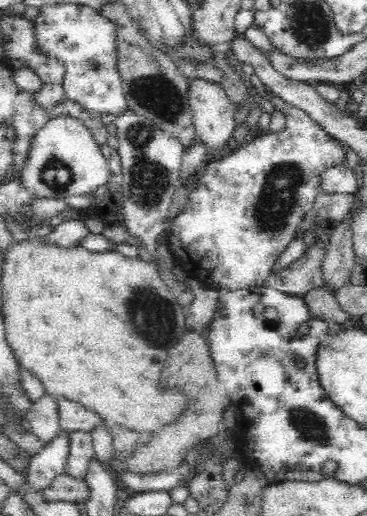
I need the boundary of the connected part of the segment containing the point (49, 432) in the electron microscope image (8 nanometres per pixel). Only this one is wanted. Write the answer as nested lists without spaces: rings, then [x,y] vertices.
[[[44,394],[30,407],[27,415],[28,431],[34,433],[43,444],[52,441],[60,429],[58,415],[59,397]]]

